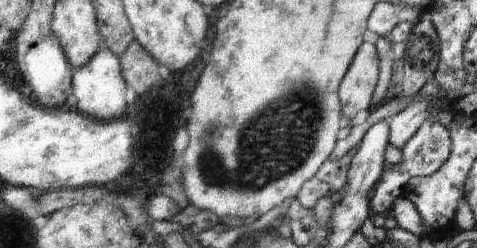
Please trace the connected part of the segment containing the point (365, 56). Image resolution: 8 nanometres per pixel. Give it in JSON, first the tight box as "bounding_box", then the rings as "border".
{"bounding_box":[338,42,378,122],"border":[[[362,42],[349,63],[347,72],[338,86],[341,116],[347,122],[359,112],[369,108],[369,100],[378,78],[378,54],[374,44]]]}

